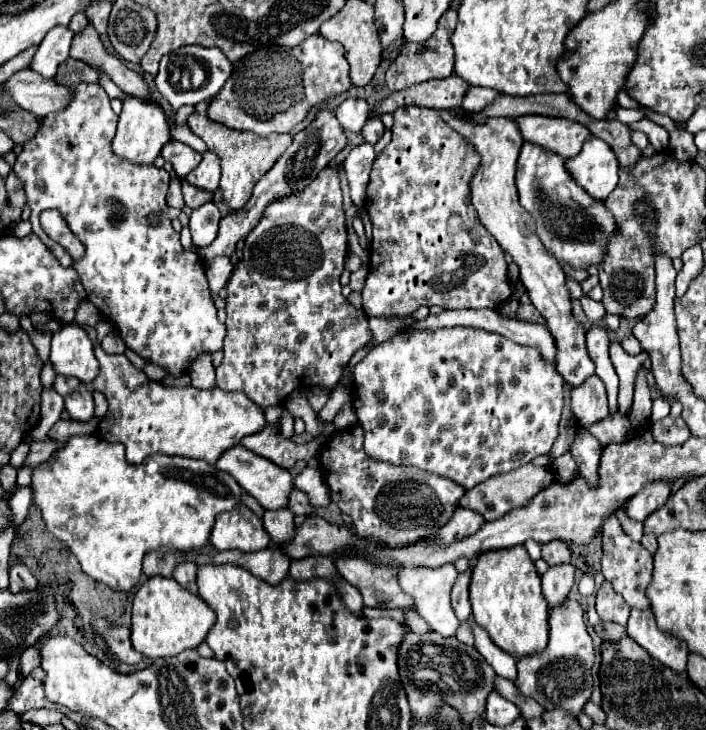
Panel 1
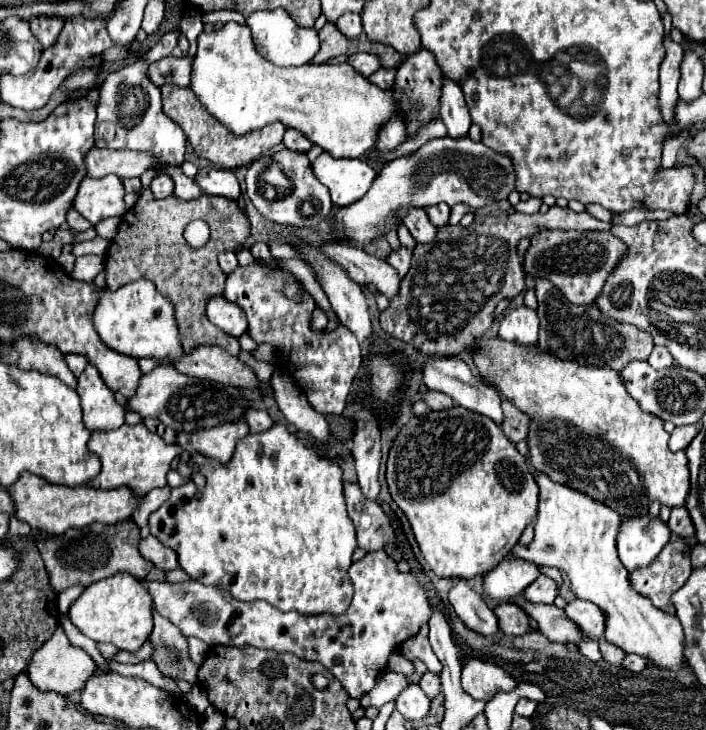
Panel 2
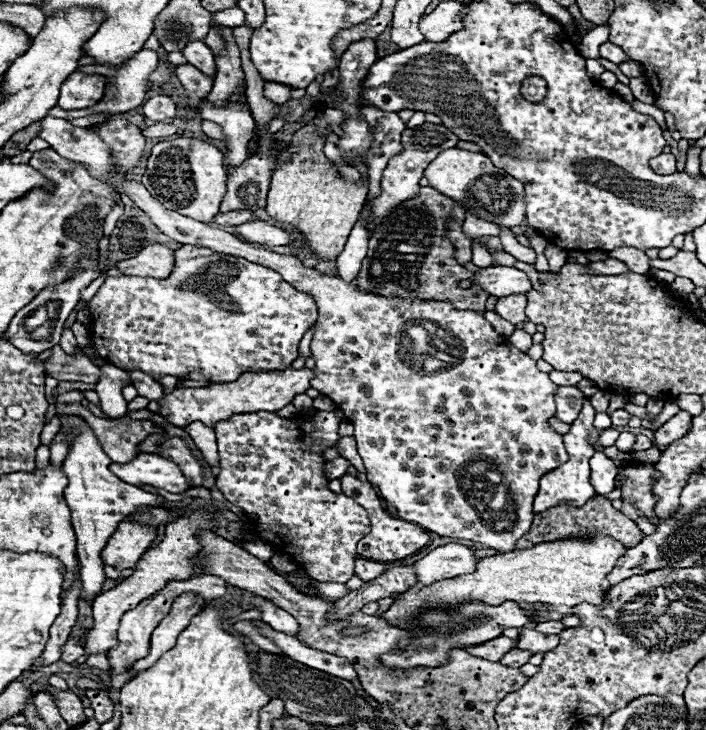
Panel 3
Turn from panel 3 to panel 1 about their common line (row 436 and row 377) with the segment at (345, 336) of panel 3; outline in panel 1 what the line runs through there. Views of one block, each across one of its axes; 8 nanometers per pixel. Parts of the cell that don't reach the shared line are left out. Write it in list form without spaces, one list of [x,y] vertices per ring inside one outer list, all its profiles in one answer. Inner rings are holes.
[[[458,326],[458,328],[440,328],[434,332],[414,332],[408,336],[398,334],[398,336],[390,338],[388,342],[382,342],[380,346],[376,346],[354,368],[352,400],[354,400],[358,422],[362,424],[364,432],[366,432],[364,450],[368,456],[372,456],[374,460],[384,460],[384,462],[398,464],[398,466],[416,466],[416,468],[428,470],[432,474],[436,472],[440,476],[454,480],[456,484],[460,484],[464,488],[474,488],[476,484],[488,480],[494,474],[510,472],[512,468],[528,464],[528,462],[532,462],[532,458],[550,452],[554,440],[558,438],[558,424],[560,424],[562,404],[564,404],[564,380],[562,380],[560,372],[556,370],[556,366],[552,362],[544,360],[544,356],[540,356],[540,352],[536,348],[520,346],[494,332]]]

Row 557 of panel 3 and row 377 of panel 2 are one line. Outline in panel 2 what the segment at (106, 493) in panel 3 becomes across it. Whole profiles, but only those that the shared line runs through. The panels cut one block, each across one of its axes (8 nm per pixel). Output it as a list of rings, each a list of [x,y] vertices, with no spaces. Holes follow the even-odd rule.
[[[88,364],[78,378],[76,392],[82,398],[84,424],[88,430],[112,430],[124,424],[124,408],[116,404],[112,390],[100,378],[100,372]]]

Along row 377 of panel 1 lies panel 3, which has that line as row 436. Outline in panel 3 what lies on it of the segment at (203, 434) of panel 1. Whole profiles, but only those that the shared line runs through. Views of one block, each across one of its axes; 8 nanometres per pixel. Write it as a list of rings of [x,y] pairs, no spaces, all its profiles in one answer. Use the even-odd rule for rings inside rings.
[[[80,402],[56,404],[56,410],[58,410],[58,414],[82,416],[92,426],[96,438],[100,440],[100,446],[112,458],[112,462],[130,462],[134,456],[140,454],[136,446],[146,436],[164,430],[150,420],[132,420],[130,416],[122,416],[116,420],[104,420],[104,418],[94,416]]]

